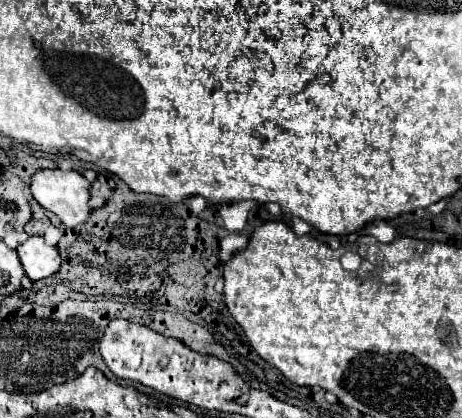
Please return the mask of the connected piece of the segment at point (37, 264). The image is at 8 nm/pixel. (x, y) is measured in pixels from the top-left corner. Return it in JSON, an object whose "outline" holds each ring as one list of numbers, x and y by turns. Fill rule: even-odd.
{"outline":[[41,235,27,237,27,241,17,247,17,255,25,269,25,275,33,281,53,275,61,265,57,247,47,245]]}

